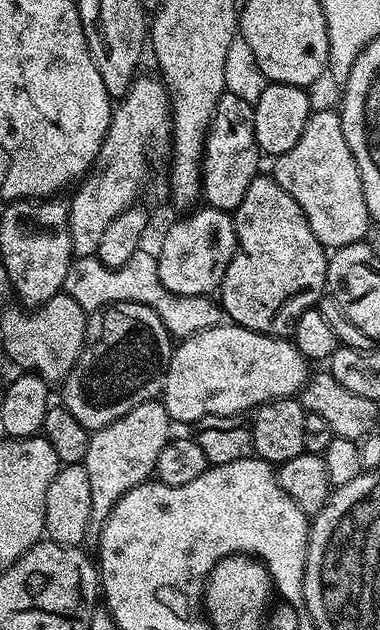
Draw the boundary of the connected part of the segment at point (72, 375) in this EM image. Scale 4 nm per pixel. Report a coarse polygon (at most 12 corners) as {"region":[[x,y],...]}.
{"region":[[145,305],[87,321],[62,406],[92,433],[162,392],[173,337]]}

